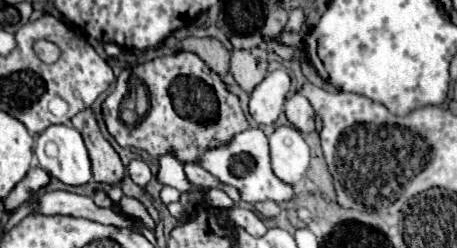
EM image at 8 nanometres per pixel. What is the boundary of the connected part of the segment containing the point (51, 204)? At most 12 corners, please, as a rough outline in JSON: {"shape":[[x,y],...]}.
{"shape":[[70,191],[38,197],[32,213],[86,217],[104,225],[134,227],[136,221],[100,209],[92,197]]}

